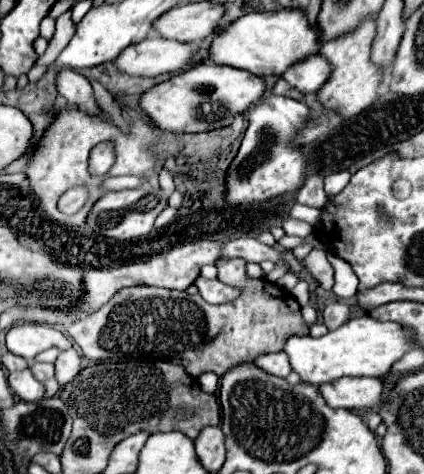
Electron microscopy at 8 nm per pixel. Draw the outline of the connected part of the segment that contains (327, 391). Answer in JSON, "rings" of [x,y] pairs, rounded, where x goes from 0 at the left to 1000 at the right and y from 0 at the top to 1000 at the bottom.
{"rings":[[[802,797],[778,810],[759,810],[755,827],[774,857],[858,865],[901,852],[906,810],[896,797]]]}

